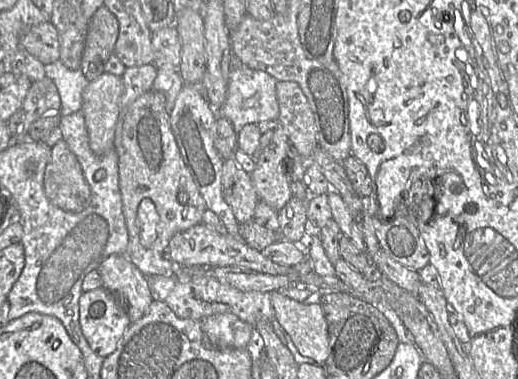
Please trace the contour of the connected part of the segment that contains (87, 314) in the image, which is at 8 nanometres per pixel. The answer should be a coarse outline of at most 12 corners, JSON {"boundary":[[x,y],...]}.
{"boundary":[[103,287],[82,293],[79,322],[91,349],[114,352],[131,323]]}

